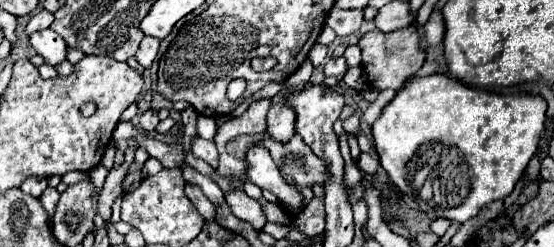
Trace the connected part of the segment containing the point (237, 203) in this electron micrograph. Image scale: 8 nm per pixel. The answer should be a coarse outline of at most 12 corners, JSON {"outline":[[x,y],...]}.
{"outline":[[227,191],[225,199],[235,217],[257,231],[267,219],[261,205],[243,191]]}

